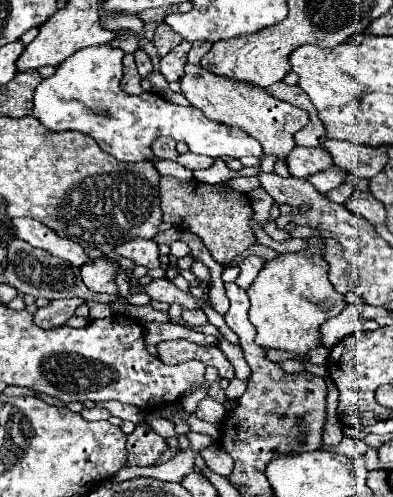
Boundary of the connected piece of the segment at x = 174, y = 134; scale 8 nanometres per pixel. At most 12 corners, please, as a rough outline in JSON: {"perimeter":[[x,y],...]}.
{"perimeter":[[86,47],[36,87],[34,117],[124,163],[172,137],[214,159],[262,157],[192,105],[120,89],[124,53]]}

